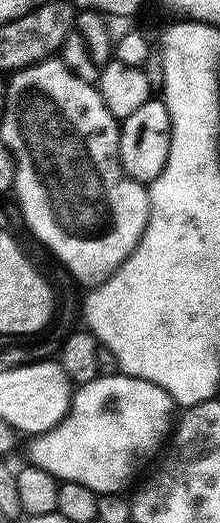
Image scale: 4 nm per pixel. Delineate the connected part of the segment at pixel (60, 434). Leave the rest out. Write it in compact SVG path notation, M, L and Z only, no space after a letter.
M119 371L111 375L93 376L81 385L84 386L77 393L71 394L70 404L60 420L31 438L32 446L28 449L32 456L31 464L60 481L85 485L97 495L120 493L123 485L131 479L136 464L155 447L160 433L169 432L174 402L169 393L149 381L130 377Z

